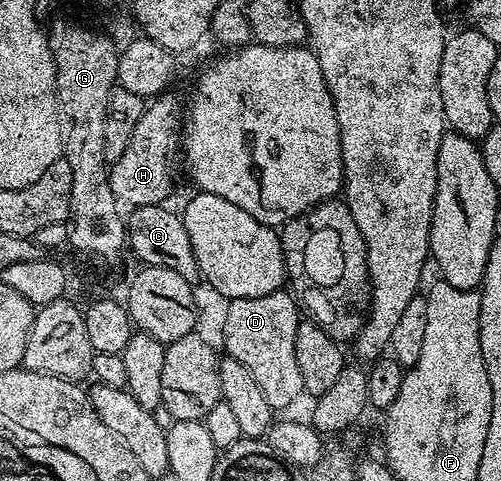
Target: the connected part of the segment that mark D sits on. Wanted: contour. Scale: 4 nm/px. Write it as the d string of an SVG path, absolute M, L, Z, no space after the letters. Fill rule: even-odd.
M281 289L269 296L233 298L226 305L223 346L227 350L224 351L249 368L261 392L265 392L265 400L269 400L272 411L279 412L304 397L301 368L297 364L297 328L301 310L296 299L286 289Z

